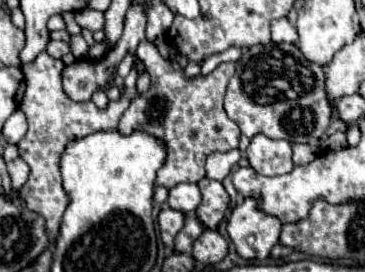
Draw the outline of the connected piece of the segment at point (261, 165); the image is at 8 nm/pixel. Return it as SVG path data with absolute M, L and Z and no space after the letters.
M256 135L248 149L246 157L250 167L262 175L286 175L294 169L292 163L292 145L288 141L274 141L262 135Z

